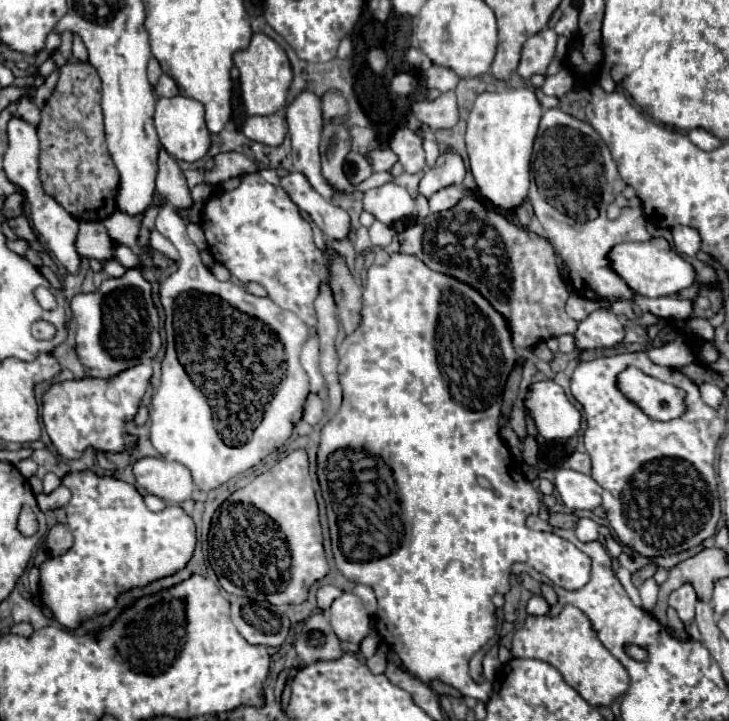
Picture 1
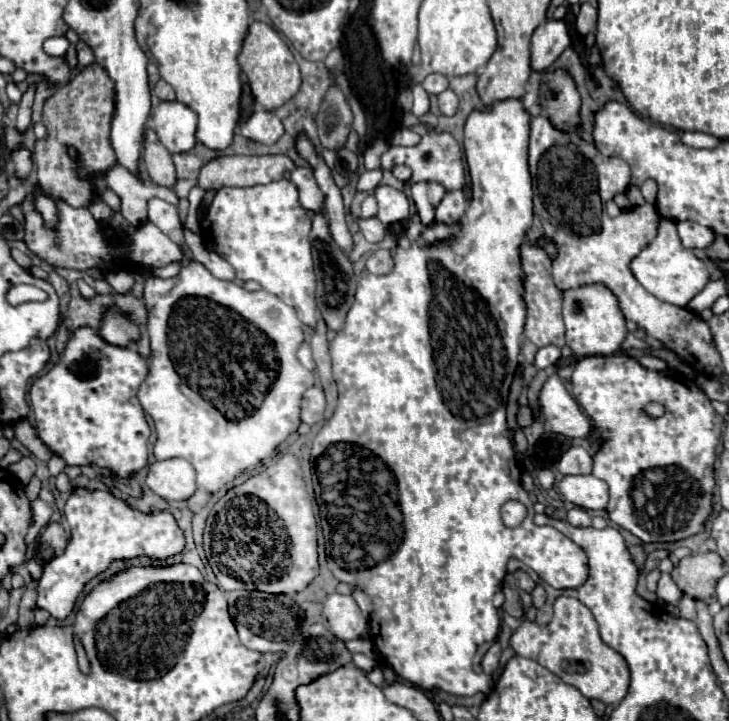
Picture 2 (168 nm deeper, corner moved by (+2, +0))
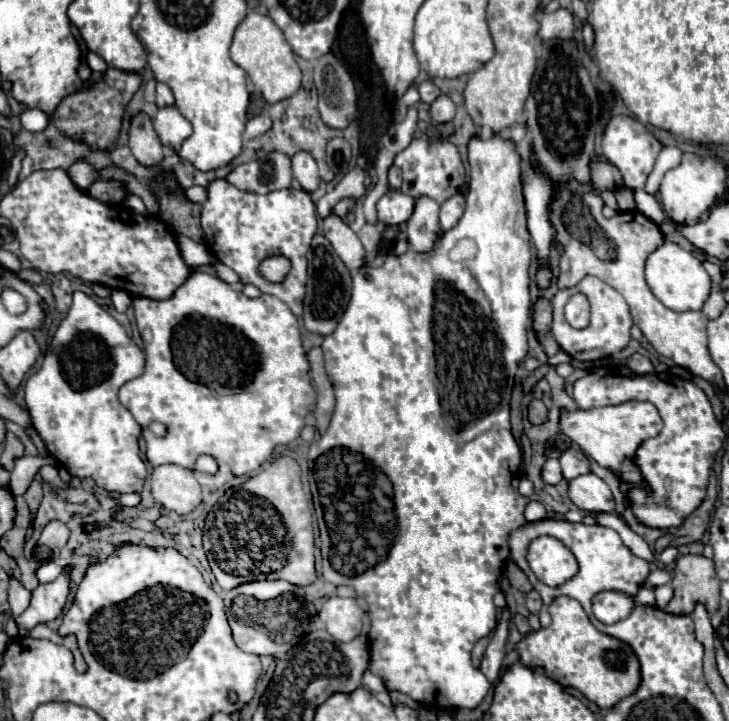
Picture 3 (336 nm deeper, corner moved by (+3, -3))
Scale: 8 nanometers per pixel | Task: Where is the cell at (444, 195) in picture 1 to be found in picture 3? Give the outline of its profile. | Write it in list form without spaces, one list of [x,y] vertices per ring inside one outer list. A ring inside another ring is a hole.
[[[460,193],[442,203],[442,207],[440,207],[440,227],[442,227],[442,231],[452,229],[460,221],[464,207],[466,207],[466,201],[464,201],[464,195],[460,195]]]

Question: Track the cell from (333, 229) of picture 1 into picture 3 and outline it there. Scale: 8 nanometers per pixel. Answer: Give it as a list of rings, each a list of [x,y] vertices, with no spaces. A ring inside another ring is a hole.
[[[300,151],[292,157],[292,171],[294,171],[294,179],[300,183],[300,187],[306,193],[314,193],[320,185],[320,175],[318,175],[318,167],[316,161],[312,159],[310,153]]]

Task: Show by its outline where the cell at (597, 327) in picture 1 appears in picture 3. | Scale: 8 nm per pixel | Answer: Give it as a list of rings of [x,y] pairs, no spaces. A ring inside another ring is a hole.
[[[586,275],[576,287],[570,289],[562,289],[554,295],[552,299],[552,307],[554,307],[554,321],[552,321],[552,335],[554,339],[560,343],[560,347],[578,361],[598,361],[598,359],[606,359],[618,351],[622,351],[628,343],[630,343],[630,327],[632,327],[632,317],[628,311],[628,303],[626,299],[608,283],[604,283],[602,279],[596,279],[592,275]],[[576,293],[584,293],[592,305],[592,317],[590,317],[590,325],[586,329],[574,329],[568,325],[568,321],[564,319],[564,305],[566,301],[576,295]]]

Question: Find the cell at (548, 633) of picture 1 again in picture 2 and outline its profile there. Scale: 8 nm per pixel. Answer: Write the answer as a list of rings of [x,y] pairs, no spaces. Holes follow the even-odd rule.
[[[559,596],[553,610],[553,620],[547,626],[523,620],[511,636],[511,648],[519,656],[539,662],[563,682],[575,686],[585,698],[597,698],[605,704],[619,704],[629,688],[629,666],[625,658],[601,640],[593,614],[577,598]]]

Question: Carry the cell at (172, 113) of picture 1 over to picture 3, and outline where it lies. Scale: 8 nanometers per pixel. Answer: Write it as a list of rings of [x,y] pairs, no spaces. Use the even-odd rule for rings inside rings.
[[[162,107],[158,109],[158,121],[152,119],[154,129],[162,141],[162,145],[170,149],[180,149],[184,139],[192,135],[192,125],[176,107]]]

